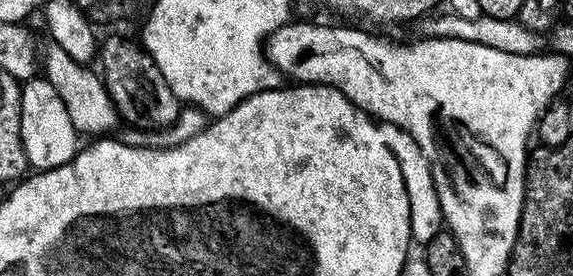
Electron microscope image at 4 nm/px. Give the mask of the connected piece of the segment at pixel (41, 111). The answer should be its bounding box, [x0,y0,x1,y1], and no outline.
[21,76,81,172]

